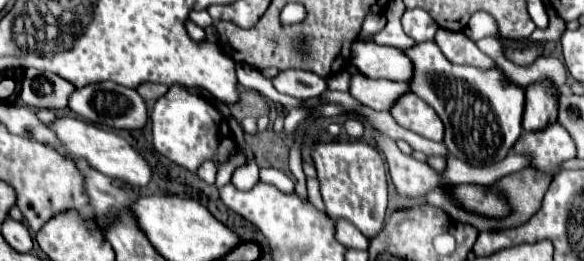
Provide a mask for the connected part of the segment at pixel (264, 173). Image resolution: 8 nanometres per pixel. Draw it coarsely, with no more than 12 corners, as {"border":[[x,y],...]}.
{"border":[[261,169],[261,181],[293,193],[295,183],[277,169]]}

